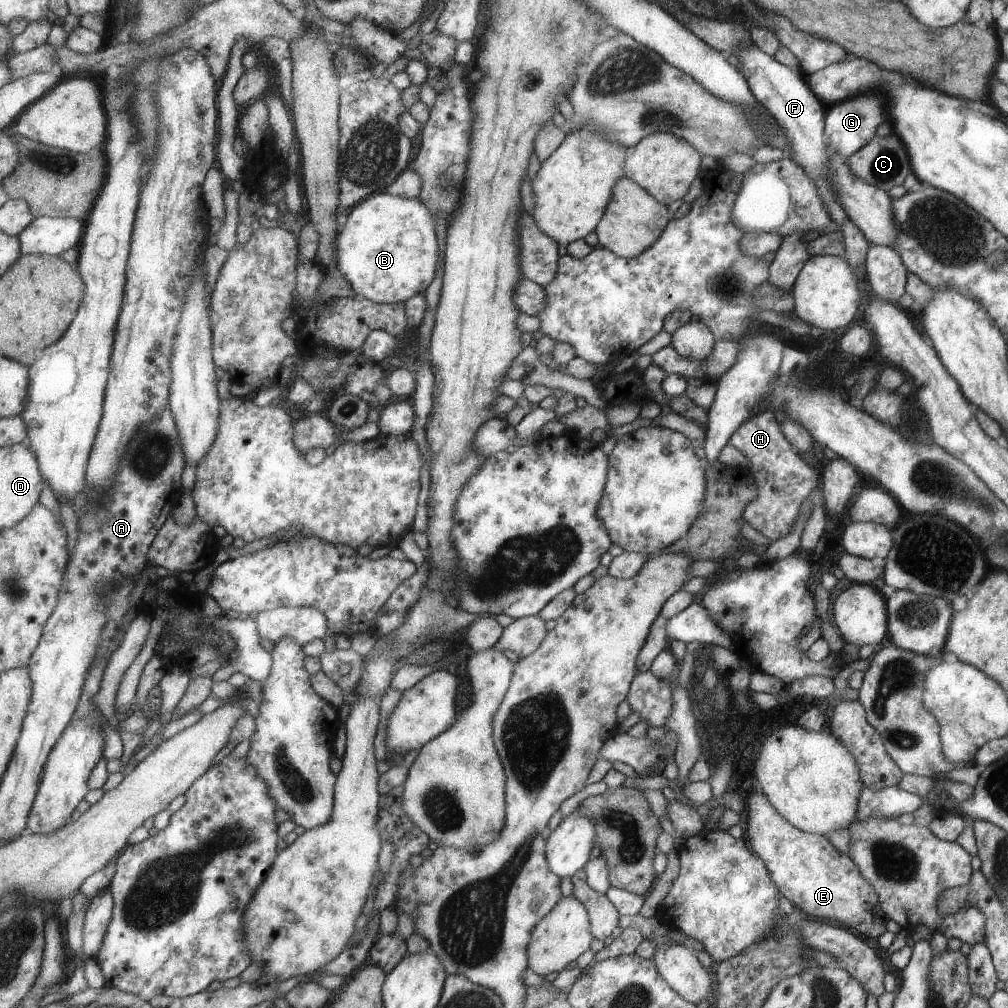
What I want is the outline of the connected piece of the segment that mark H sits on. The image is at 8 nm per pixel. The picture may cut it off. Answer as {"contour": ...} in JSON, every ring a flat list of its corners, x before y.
{"contour":[[759,409,747,417,729,435,726,444,737,447,737,450,740,450,749,459,749,470,755,484,758,486,756,497,743,509,742,517,744,518,744,522,747,522,753,530,761,532,761,534,766,536,771,542,785,536,797,516,797,510,799,510,801,502,807,498,809,493,813,494,816,492,813,491,813,488,816,486,817,479,820,478,819,471,810,467,808,463,797,454,797,451,793,448,788,439,784,437,784,433,780,429,779,419,773,414,771,409]]}

